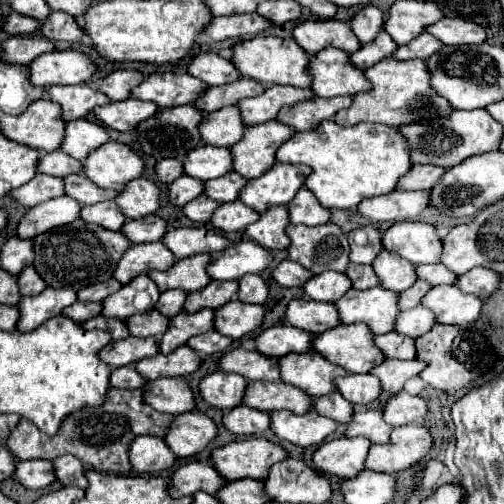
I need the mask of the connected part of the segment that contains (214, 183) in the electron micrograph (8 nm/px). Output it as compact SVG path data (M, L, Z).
M231 171L229 175L225 175L221 179L205 181L203 195L207 195L209 199L213 199L217 203L229 203L229 201L221 201L221 199L237 199L237 195L245 183L247 183L247 179L243 179L239 173Z

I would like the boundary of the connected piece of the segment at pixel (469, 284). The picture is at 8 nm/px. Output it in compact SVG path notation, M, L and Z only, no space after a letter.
M475 267L463 275L457 277L457 283L455 283L461 291L465 293L473 293L473 295L491 295L497 285L499 285L499 275L491 269L485 269L485 267Z

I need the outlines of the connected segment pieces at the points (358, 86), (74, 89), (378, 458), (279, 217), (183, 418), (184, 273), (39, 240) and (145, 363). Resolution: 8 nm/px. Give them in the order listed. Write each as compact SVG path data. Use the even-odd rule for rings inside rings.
M325 47L323 51L311 55L309 75L313 79L311 91L317 97L337 97L337 95L357 95L359 91L369 91L369 81L361 69L355 69L347 53L335 47Z
M51 85L47 97L61 105L61 117L65 121L81 119L91 113L97 105L107 105L109 99L89 85Z
M419 423L395 427L391 431L389 443L371 445L365 459L365 469L381 473L395 473L407 469L427 455L431 443L433 439L429 431Z
M277 205L277 207L269 207L269 211L261 213L259 219L245 229L245 235L249 239L261 239L261 241L257 241L261 247L287 249L289 247L289 239L285 235L287 225L289 225L287 207Z
M189 411L173 417L173 427L169 427L163 439L177 457L189 457L203 451L215 433L217 427L207 415Z
M193 255L189 259L179 259L167 271L149 271L147 275L157 283L161 293L167 289L183 289L187 293L199 291L211 281L205 273L209 259L211 255Z
M75 219L73 223L49 229L33 237L33 267L49 287L69 287L73 291L79 291L79 281L81 287L87 287L91 283L109 279L127 247L129 241L119 231L107 231L103 227Z
M187 345L175 349L169 355L155 355L149 359L141 359L139 363L135 363L137 373L143 379L161 379L161 377L181 377L181 375L189 375L193 371L197 371L201 367L201 357L191 351Z

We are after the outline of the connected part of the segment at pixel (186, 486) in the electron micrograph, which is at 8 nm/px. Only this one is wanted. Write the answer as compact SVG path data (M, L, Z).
M193 461L181 465L171 475L167 491L171 497L185 497L197 491L205 491L213 495L221 485L223 485L223 477L207 461Z

